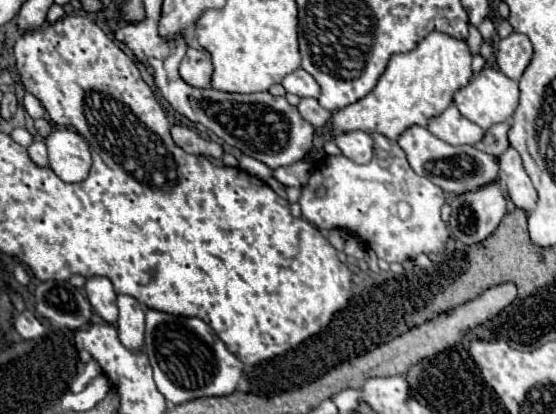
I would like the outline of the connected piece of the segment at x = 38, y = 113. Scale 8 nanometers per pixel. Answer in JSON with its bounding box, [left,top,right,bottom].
[23,93,45,119]

